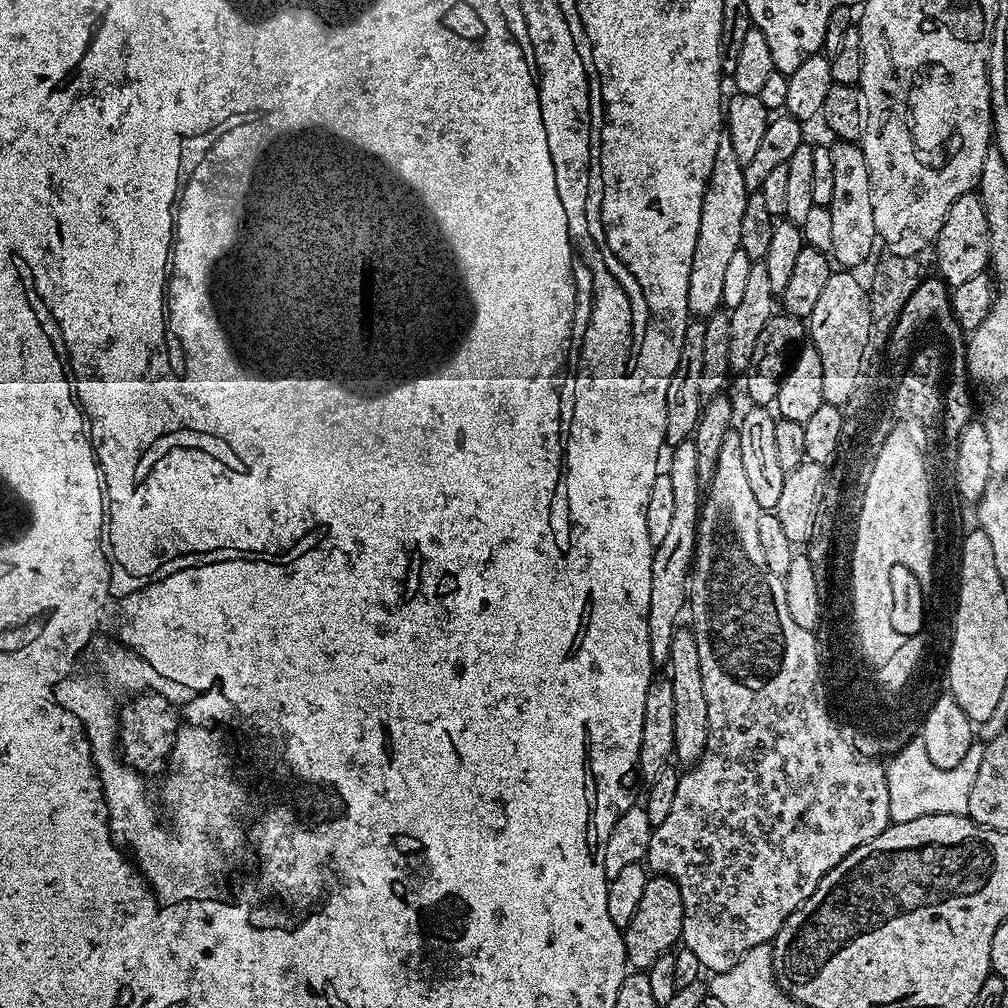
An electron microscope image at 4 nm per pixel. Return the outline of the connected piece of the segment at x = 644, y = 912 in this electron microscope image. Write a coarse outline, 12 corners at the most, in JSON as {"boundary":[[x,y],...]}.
{"boundary":[[649,875],[622,929],[629,965],[647,970],[681,943],[682,894]]}

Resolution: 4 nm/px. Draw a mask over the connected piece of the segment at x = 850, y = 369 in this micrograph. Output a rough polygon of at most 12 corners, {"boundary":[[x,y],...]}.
{"boundary":[[833,271],[806,318],[824,403],[843,406],[870,348],[868,289]]}

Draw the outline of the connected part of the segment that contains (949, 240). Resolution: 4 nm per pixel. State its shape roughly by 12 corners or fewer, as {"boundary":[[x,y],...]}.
{"boundary":[[975,191],[962,194],[934,241],[949,289],[985,275],[990,222]]}

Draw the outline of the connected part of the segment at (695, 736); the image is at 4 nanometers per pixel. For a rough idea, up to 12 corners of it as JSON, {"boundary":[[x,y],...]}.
{"boundary":[[677,627],[666,671],[674,693],[674,760],[700,761],[708,741],[702,661]]}

